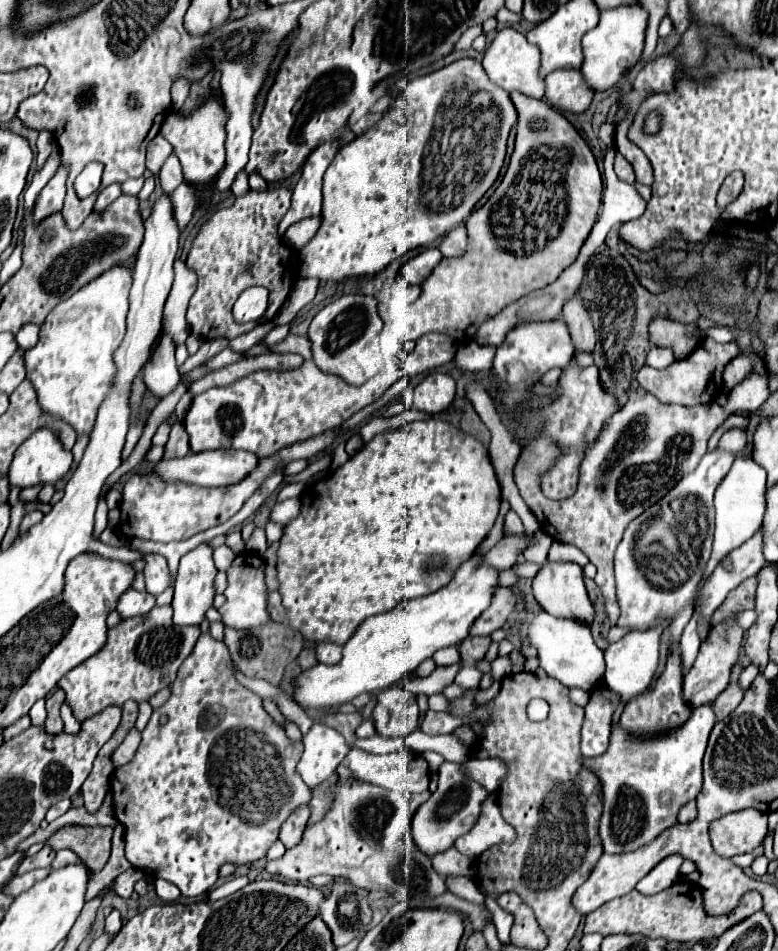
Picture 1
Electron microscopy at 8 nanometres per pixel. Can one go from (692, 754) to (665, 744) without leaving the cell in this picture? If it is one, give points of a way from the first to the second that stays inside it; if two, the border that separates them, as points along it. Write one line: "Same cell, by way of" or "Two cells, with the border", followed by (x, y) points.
Same cell, by way of (679, 755)

